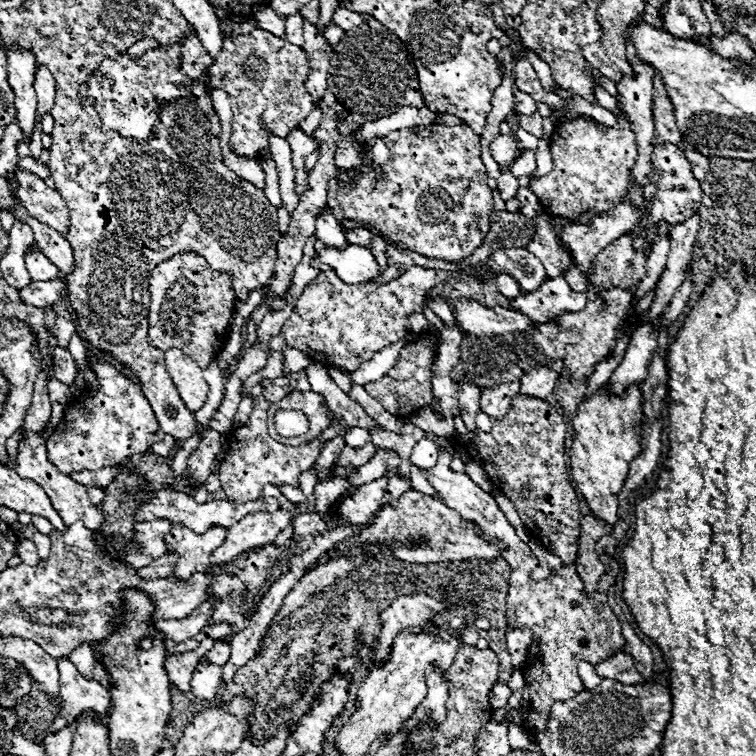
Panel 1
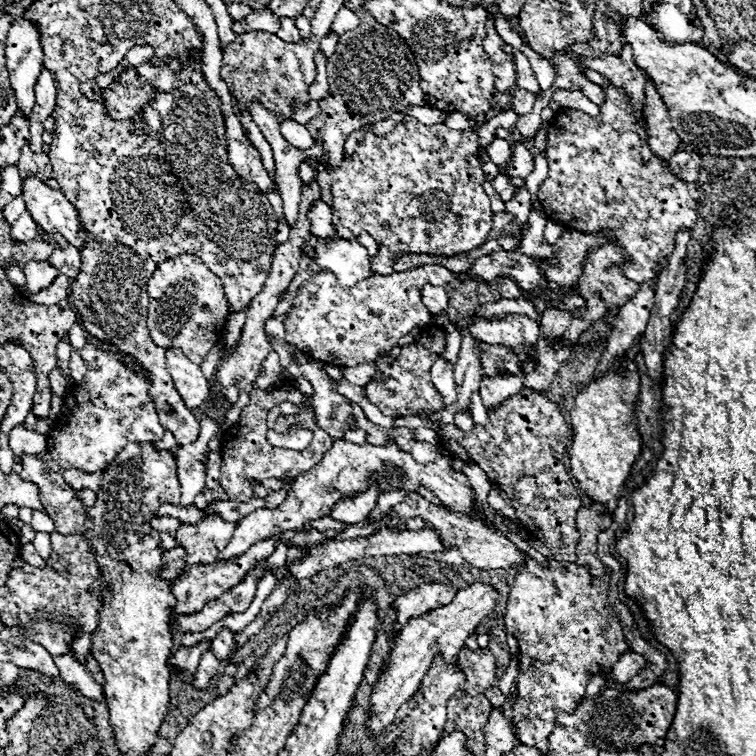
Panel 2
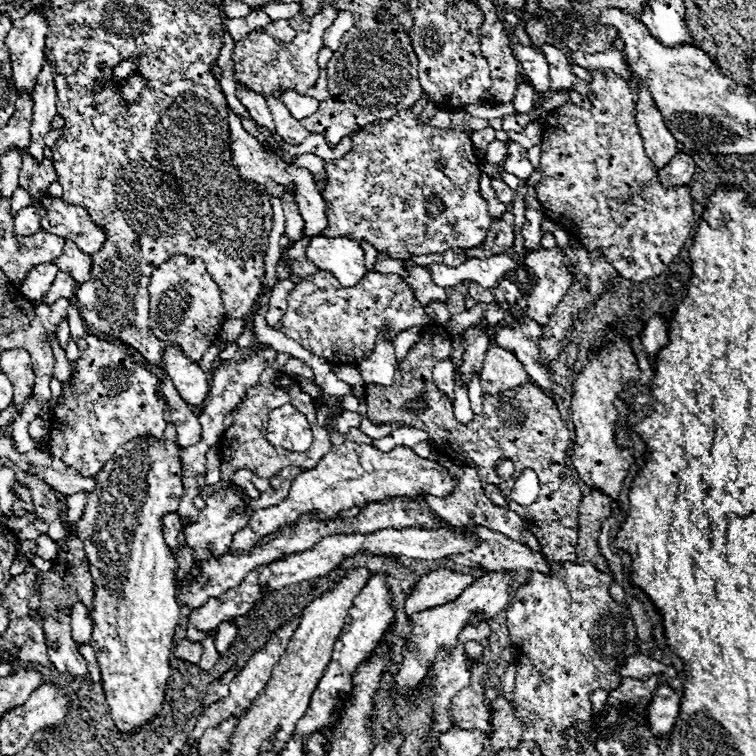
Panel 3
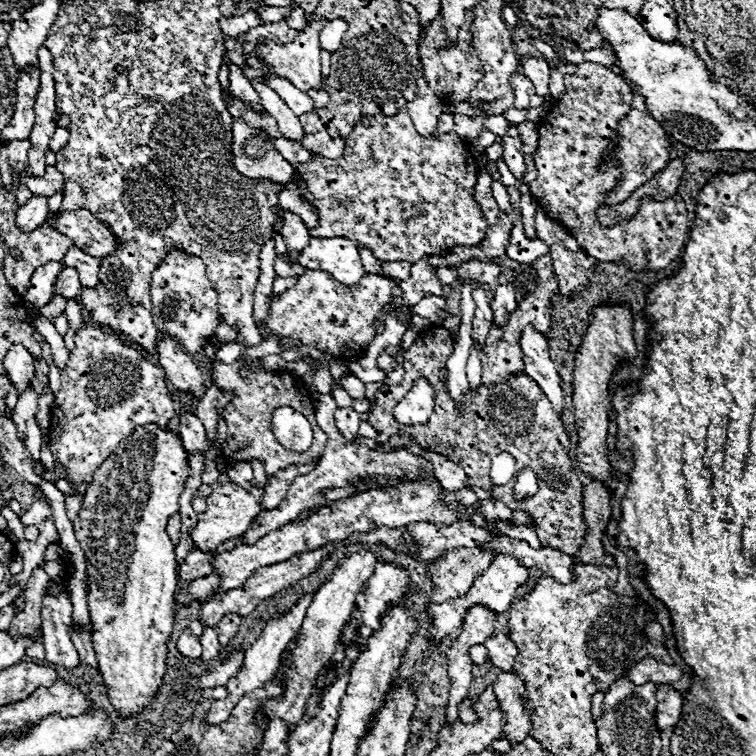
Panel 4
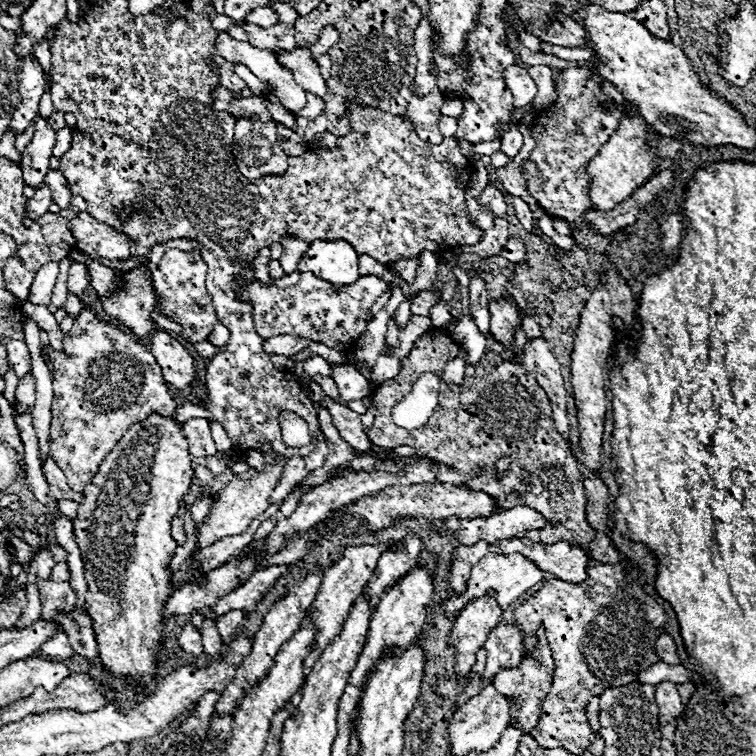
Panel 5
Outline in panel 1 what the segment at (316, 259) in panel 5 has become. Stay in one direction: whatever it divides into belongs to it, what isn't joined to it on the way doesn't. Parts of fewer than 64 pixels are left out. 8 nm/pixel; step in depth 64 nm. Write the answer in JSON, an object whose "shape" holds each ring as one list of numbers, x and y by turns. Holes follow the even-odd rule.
{"shape":[[348,244,344,250,324,246,318,250,318,260,322,264,328,264,340,276,340,280,344,280,344,284,358,284,380,276,372,252,358,244]]}

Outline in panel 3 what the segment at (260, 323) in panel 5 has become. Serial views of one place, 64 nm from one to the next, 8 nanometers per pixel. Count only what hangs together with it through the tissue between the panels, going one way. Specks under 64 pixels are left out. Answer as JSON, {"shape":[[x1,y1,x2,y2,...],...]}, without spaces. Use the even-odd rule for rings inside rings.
{"shape":[[318,270,316,274,310,274,302,278,294,290,288,294,288,312,282,316,280,330,296,340,302,348,310,350,316,356,326,358,330,364,360,364,364,358,368,358,374,350,374,342,378,332,390,324,390,332,396,336,398,332,410,328,410,326,424,326,428,324,428,316,424,314,424,308,418,300,414,300,412,290,404,284,404,280,396,274,378,274,368,272,356,286,346,288,342,286,330,272]]}

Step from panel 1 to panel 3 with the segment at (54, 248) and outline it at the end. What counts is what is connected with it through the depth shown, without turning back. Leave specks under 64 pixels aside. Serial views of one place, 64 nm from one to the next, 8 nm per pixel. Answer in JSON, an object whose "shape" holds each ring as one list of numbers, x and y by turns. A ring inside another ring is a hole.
{"shape":[[66,240,66,246,64,246,64,254,60,258,56,258,54,264,62,272,70,272,80,284,88,282,92,278,92,258,86,256,84,252,80,252,76,248,76,244,72,244,68,240]]}

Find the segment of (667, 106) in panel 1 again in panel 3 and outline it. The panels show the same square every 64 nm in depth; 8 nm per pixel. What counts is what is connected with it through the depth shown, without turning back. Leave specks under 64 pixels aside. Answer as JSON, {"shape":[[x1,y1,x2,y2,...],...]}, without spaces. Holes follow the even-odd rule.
{"shape":[[640,86,636,90,636,114,634,114,636,126,640,130,640,136,644,140,646,156,654,162,654,166,660,170,664,168,670,158,678,152,678,140,668,132,662,114,656,110,654,100,646,86]]}

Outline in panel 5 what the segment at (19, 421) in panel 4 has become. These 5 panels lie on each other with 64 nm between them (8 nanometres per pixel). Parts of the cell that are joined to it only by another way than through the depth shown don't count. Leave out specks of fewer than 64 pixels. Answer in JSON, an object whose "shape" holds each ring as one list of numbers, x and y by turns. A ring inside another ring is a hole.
{"shape":[[30,372,30,376,26,376,24,380,20,380,18,390,16,390,16,398,22,410,32,410,34,402,36,402,36,378]]}

